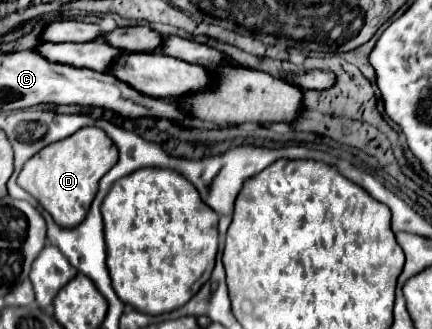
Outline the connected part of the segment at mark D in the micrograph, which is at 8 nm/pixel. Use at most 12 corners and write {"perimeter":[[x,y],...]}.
{"perimeter":[[86,126],[44,146],[18,184],[58,226],[86,218],[116,164],[106,132]]}

